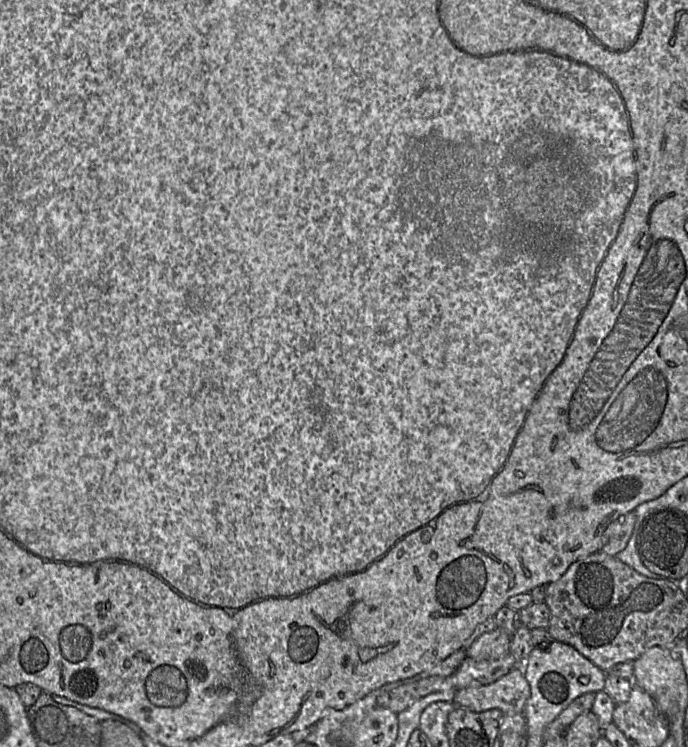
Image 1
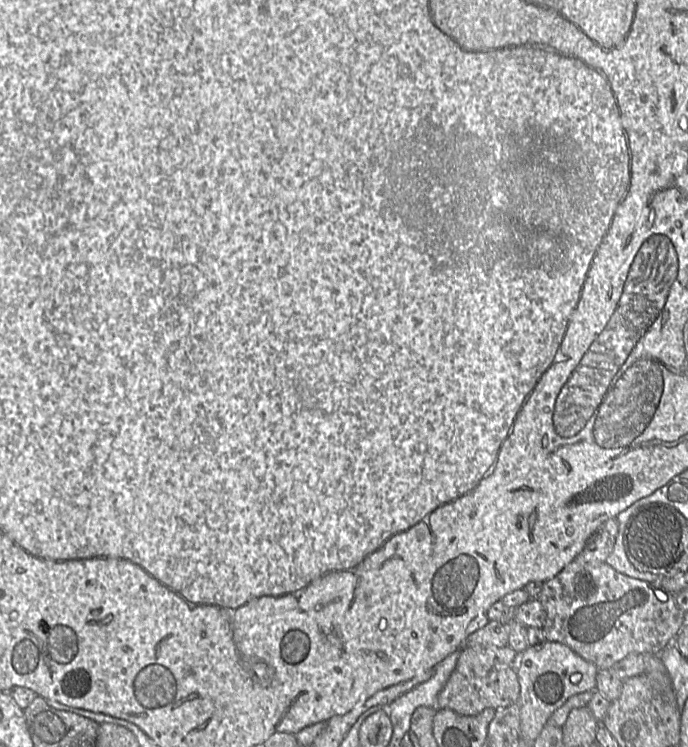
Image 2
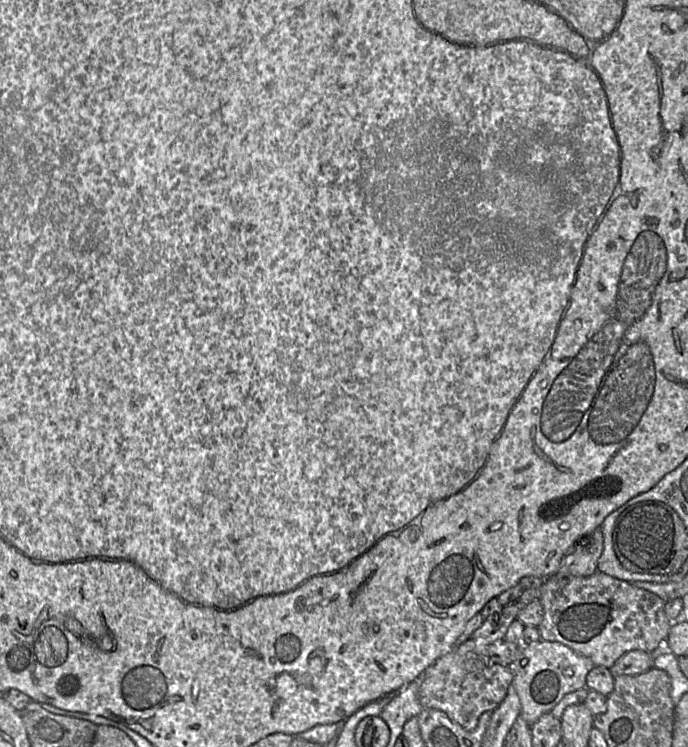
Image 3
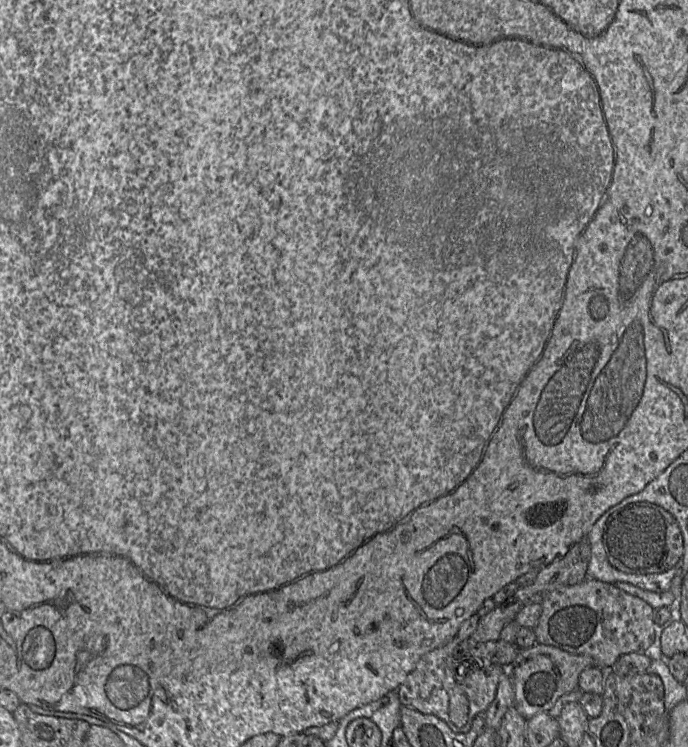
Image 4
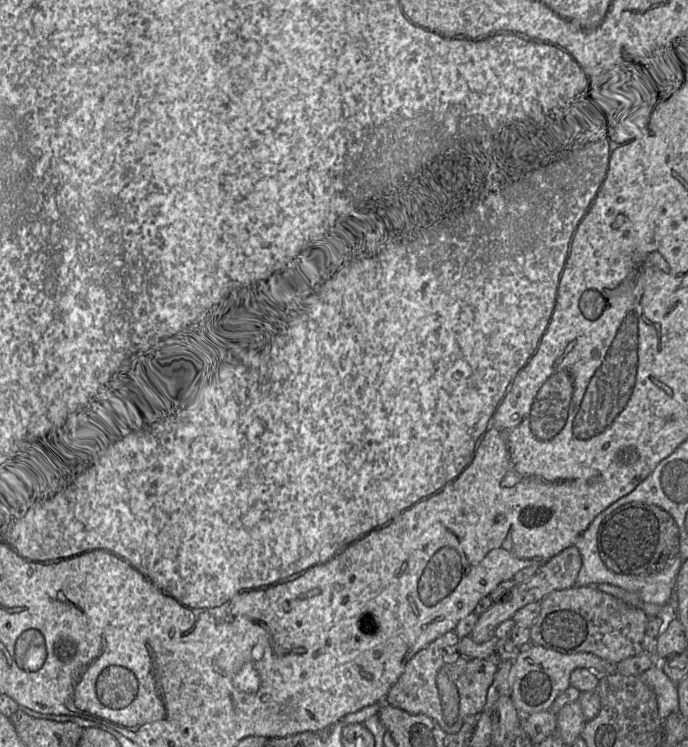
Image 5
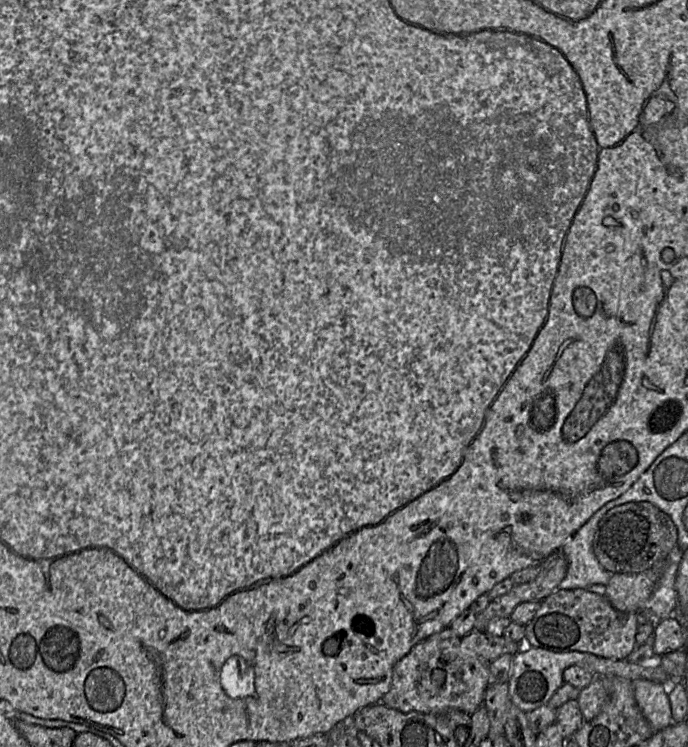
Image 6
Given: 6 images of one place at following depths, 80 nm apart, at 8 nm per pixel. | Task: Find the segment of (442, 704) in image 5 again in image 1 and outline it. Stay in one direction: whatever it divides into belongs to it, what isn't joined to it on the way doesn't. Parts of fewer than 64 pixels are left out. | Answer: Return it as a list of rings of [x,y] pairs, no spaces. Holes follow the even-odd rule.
[[[518,666],[491,684],[457,689],[452,703],[473,712],[499,709],[514,715],[523,713],[530,694],[522,666]]]

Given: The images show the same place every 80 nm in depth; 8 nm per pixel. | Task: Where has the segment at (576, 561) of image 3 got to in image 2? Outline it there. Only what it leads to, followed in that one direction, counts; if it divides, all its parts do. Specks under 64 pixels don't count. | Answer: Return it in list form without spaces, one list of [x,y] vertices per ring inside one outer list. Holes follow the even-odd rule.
[[[616,518],[607,520],[591,536],[584,549],[576,556],[579,562],[600,564],[606,561],[614,548],[618,534]]]

